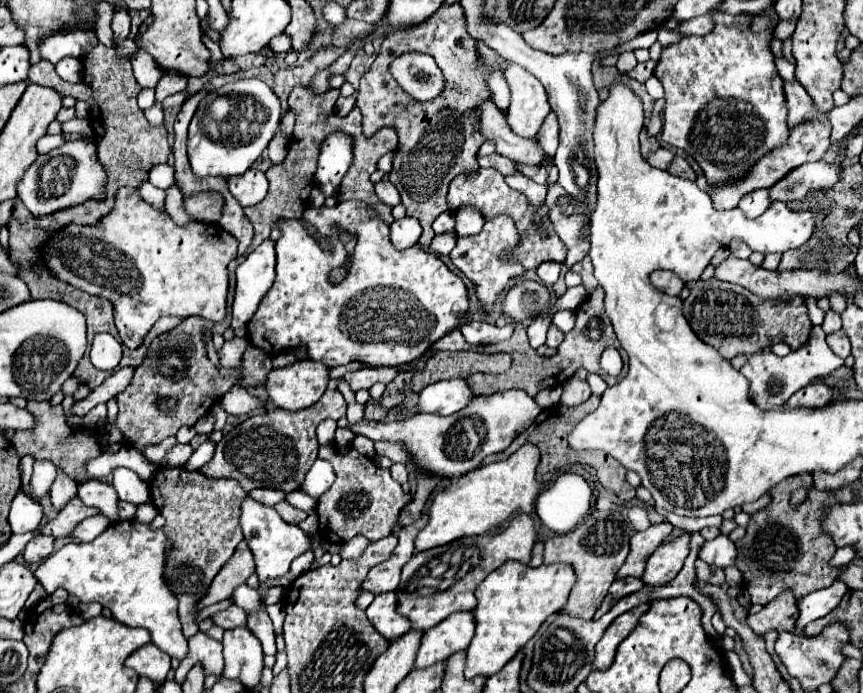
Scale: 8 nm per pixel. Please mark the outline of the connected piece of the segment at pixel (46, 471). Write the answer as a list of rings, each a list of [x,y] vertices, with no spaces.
[[[36,460],[34,462],[34,474],[30,480],[30,494],[36,502],[40,502],[52,488],[54,480],[58,476],[58,468],[50,460]]]

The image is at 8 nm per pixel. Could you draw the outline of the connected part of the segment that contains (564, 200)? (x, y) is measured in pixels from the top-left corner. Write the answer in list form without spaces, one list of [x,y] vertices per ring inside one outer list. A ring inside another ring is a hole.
[[[552,184],[548,188],[546,206],[548,206],[548,218],[554,224],[556,234],[568,248],[566,264],[570,268],[572,264],[580,262],[588,254],[588,248],[590,248],[588,242],[580,240],[580,234],[578,234],[586,220],[584,208],[574,200],[574,196],[564,192],[560,184]],[[574,204],[576,204],[576,212],[574,212]]]

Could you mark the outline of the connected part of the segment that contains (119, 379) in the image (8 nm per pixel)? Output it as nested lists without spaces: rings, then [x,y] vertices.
[[[118,368],[110,378],[104,380],[104,384],[100,384],[96,390],[92,390],[84,400],[74,404],[74,414],[86,416],[96,404],[108,402],[110,398],[120,394],[130,384],[132,376],[134,376],[134,368]]]

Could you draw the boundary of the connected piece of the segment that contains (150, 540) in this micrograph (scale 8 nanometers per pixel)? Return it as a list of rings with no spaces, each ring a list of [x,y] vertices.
[[[118,520],[92,542],[64,544],[38,564],[34,576],[48,594],[56,588],[64,588],[80,602],[100,602],[110,608],[122,624],[146,628],[152,634],[152,644],[172,658],[184,660],[188,656],[188,640],[178,620],[176,596],[172,596],[164,584],[164,560],[170,546],[172,542],[162,528],[150,530],[148,524],[138,520]]]

